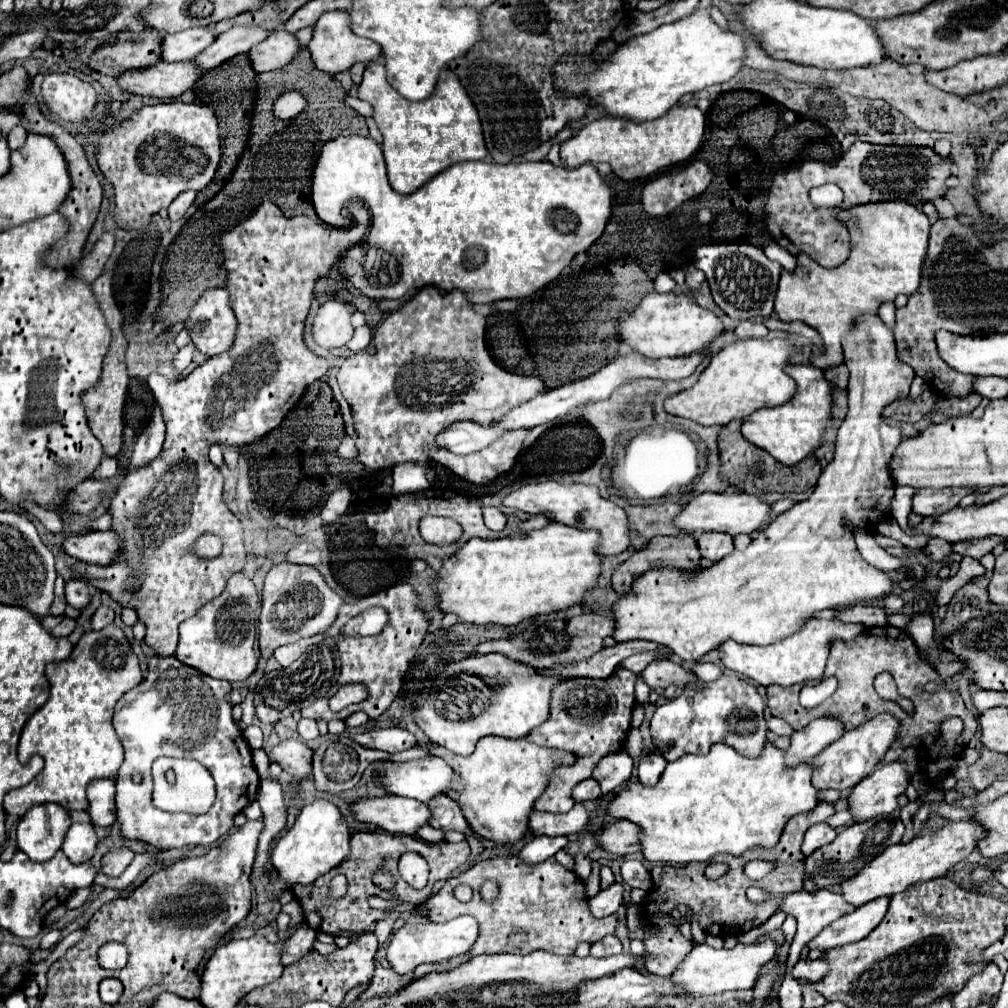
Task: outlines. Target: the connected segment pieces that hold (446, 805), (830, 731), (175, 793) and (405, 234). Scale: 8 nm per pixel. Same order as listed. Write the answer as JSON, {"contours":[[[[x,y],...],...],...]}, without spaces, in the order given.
{"contours":[[[[435,796],[435,800],[429,800],[427,806],[431,808],[431,824],[439,830],[457,830],[463,832],[469,828],[467,820],[461,814],[461,808],[457,802],[453,802],[447,796]]],[[[817,718],[807,724],[801,732],[791,734],[791,746],[785,750],[785,764],[791,768],[795,764],[809,762],[831,742],[843,736],[843,726],[835,718]]],[[[157,758],[153,762],[153,802],[157,808],[167,812],[187,812],[203,814],[215,802],[215,782],[207,768],[197,760],[177,760],[177,758]]],[[[337,136],[335,140],[323,144],[319,160],[313,168],[313,178],[311,178],[311,204],[315,208],[315,214],[323,220],[323,222],[334,227],[351,226],[351,218],[344,212],[354,200],[363,200],[365,206],[371,212],[371,226],[373,232],[369,228],[365,240],[359,246],[349,248],[343,258],[339,258],[337,262],[337,270],[341,276],[345,276],[361,294],[365,294],[367,298],[373,300],[391,300],[391,298],[403,298],[407,294],[409,288],[423,288],[429,284],[435,284],[437,288],[451,292],[451,290],[461,290],[465,292],[467,300],[471,304],[491,304],[497,300],[519,300],[519,298],[527,298],[533,292],[537,292],[539,288],[547,286],[549,282],[553,282],[563,268],[567,268],[573,260],[573,256],[579,250],[587,250],[605,230],[605,224],[611,217],[611,190],[607,188],[607,184],[601,180],[599,172],[595,170],[595,166],[591,164],[583,164],[579,168],[573,170],[565,170],[559,166],[553,166],[551,162],[543,160],[543,162],[523,162],[523,164],[495,164],[495,162],[459,162],[453,164],[451,168],[443,170],[441,174],[437,174],[431,182],[427,182],[423,188],[419,188],[417,192],[413,192],[411,196],[401,196],[397,194],[389,180],[387,180],[387,170],[385,170],[385,160],[383,160],[383,152],[381,146],[373,140],[373,138],[365,138],[365,136]]]]}

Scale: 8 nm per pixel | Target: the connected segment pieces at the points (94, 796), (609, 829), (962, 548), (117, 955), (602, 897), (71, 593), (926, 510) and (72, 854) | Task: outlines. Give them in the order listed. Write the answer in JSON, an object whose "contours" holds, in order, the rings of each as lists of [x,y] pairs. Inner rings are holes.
{"contours":[[[[111,778],[93,780],[87,786],[89,814],[95,826],[111,826],[115,822],[115,782]]],[[[617,820],[609,822],[599,830],[599,846],[611,854],[631,854],[639,852],[639,828],[631,824],[629,820]]],[[[991,536],[991,538],[975,538],[975,540],[963,540],[963,542],[957,542],[953,546],[953,552],[961,554],[961,556],[971,556],[975,560],[979,560],[981,556],[989,554],[997,544],[1003,544],[1005,538],[999,538],[999,536]]],[[[119,942],[105,944],[105,950],[99,950],[99,964],[105,969],[119,970],[126,966],[129,952]]],[[[613,884],[607,890],[601,890],[597,896],[589,898],[589,908],[591,914],[595,914],[597,918],[605,918],[615,914],[621,902],[623,902],[623,886]]],[[[69,580],[65,584],[65,598],[67,598],[67,604],[77,608],[77,610],[87,608],[91,602],[87,582],[85,580]]],[[[923,488],[913,494],[913,512],[923,518],[939,518],[943,512],[953,510],[967,494],[971,494],[971,488]]],[[[75,822],[63,842],[63,852],[65,856],[73,862],[73,864],[83,864],[89,862],[95,854],[95,846],[97,846],[97,834],[93,824],[81,824]]]]}

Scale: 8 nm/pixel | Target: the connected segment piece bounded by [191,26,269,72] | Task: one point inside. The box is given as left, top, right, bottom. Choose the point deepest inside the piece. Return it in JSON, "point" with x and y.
{"point":[238,40]}

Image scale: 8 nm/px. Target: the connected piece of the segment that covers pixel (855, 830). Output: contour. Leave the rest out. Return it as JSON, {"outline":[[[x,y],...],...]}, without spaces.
{"outline":[[[893,816],[869,820],[863,824],[851,824],[841,834],[837,834],[837,838],[831,844],[815,850],[811,856],[805,858],[805,874],[813,878],[817,888],[835,888],[841,880],[855,876],[865,864],[869,864],[875,856],[879,856],[879,852],[883,852],[887,846],[899,844],[903,832],[905,832],[903,822]]]}

